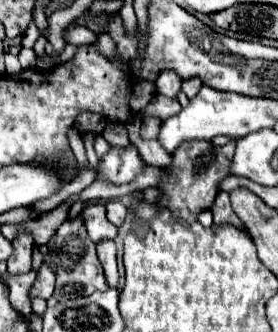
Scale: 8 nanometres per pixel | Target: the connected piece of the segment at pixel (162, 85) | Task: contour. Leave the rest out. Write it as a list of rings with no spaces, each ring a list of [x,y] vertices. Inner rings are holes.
[[[161,71],[157,77],[157,93],[167,97],[177,97],[181,89],[181,79],[175,71]]]

